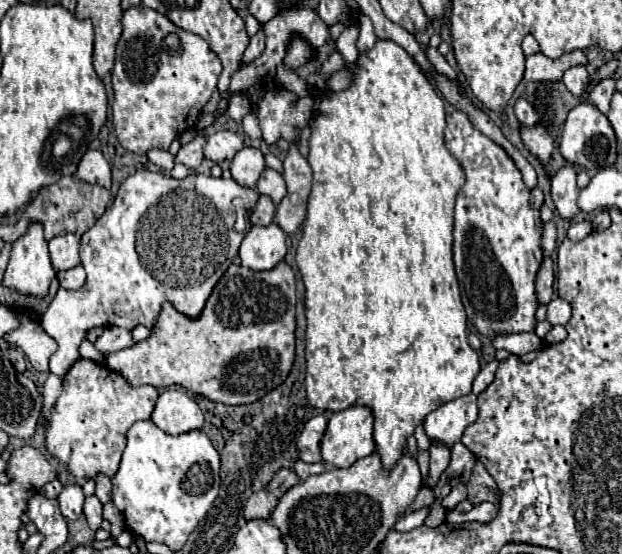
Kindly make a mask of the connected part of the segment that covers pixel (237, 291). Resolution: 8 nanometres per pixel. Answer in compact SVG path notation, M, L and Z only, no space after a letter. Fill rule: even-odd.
M281 261L281 265L277 265L271 271L251 271L239 263L233 263L221 277L221 281L215 285L197 321L189 321L187 317L181 317L181 313L177 313L171 305L165 305L149 339L135 343L129 349L109 353L105 357L105 363L109 369L121 373L133 387L153 385L157 389L163 389L171 385L181 385L211 401L219 401L225 405L243 405L253 403L261 395L279 387L289 375L293 359L295 359L295 277L291 267L285 261ZM239 361L255 361L255 373L263 377L261 389L253 387L245 391L233 391L227 385L225 377Z

